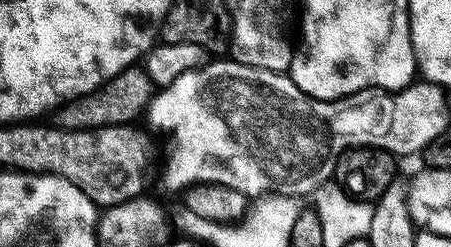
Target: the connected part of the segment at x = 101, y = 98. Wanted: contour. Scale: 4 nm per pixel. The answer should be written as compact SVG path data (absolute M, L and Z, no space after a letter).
M137 65L129 66L108 81L101 82L92 92L63 102L53 111L53 125L60 130L99 130L109 126L129 126L145 115L155 93L156 87L145 71Z

